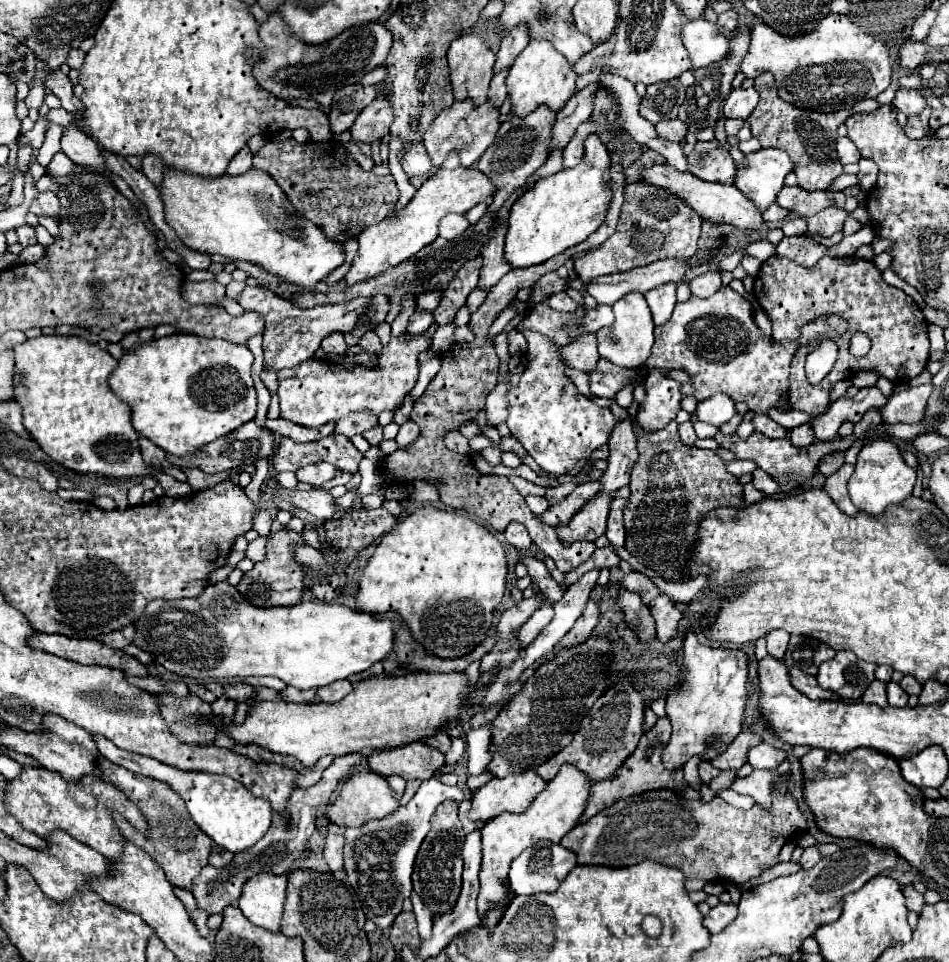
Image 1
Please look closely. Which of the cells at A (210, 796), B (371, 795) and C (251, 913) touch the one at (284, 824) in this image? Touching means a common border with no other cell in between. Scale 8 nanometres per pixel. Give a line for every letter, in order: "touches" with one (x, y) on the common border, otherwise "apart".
A: touches (260, 838)
B: touches (344, 780)
C: touches (253, 876)

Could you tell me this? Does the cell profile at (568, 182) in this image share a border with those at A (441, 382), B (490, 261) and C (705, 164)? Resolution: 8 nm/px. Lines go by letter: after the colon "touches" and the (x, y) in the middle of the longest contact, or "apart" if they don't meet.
A: touches (575, 245)
B: touches (504, 247)
C: apart

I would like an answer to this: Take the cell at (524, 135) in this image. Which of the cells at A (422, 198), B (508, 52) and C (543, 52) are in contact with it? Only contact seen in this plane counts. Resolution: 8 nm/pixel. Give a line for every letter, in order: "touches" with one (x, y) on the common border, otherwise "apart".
A: touches (486, 177)
B: apart
C: touches (535, 109)

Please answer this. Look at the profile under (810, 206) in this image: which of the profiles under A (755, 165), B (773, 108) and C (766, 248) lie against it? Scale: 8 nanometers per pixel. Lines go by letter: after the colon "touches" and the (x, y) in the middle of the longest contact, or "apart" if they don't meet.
A: touches (778, 192)
B: touches (810, 190)
C: apart

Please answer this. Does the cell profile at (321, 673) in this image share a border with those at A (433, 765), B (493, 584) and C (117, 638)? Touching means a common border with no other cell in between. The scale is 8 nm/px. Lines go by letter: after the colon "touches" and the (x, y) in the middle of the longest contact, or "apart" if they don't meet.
A: apart
B: touches (366, 612)
C: touches (133, 633)

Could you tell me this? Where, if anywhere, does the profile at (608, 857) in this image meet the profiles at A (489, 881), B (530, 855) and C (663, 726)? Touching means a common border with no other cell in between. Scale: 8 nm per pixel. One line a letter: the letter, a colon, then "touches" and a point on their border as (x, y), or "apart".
A: touches (567, 832)
B: touches (570, 850)
C: touches (629, 796)

